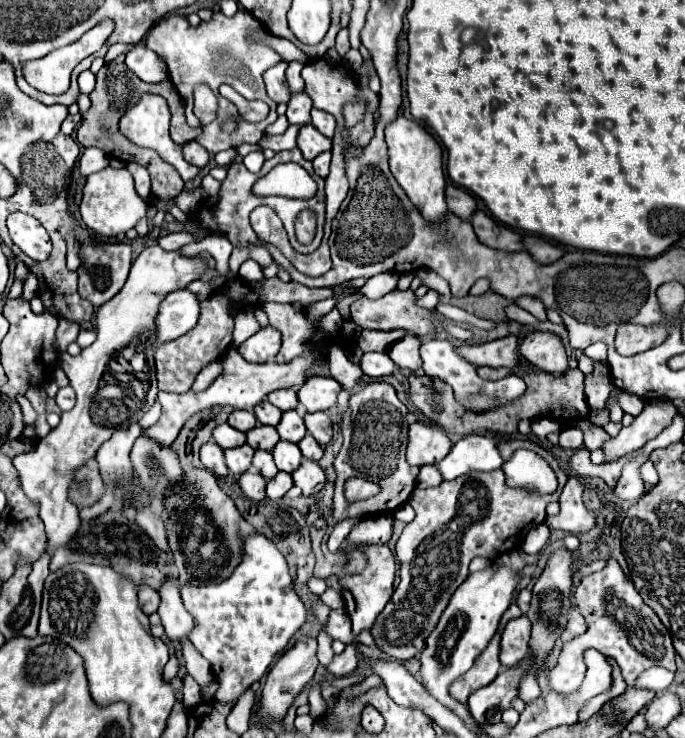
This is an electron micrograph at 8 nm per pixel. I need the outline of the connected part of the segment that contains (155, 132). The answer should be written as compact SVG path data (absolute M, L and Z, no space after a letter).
M143 93L141 99L139 99L135 105L127 107L127 111L125 111L125 115L121 117L121 123L119 123L119 125L121 125L121 131L123 131L135 145L147 147L147 149L155 149L155 151L161 155L163 161L171 163L171 165L179 171L179 175L183 177L183 181L189 181L189 179L193 179L193 177L199 173L199 167L187 163L185 157L183 157L181 145L177 145L177 143L169 137L169 121L171 121L171 113L169 113L167 101L165 101L163 97L159 97L159 95Z

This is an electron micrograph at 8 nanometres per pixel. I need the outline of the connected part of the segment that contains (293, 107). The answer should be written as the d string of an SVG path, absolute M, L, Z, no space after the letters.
M307 93L291 95L291 101L287 103L287 119L291 125L307 125L311 123L311 99Z

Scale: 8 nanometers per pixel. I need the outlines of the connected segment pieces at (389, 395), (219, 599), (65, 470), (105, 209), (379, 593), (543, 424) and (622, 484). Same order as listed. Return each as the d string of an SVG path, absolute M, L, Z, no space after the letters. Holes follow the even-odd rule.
M369 383L359 393L353 393L349 399L349 411L343 417L341 433L343 447L335 457L335 509L333 517L343 521L347 517L357 515L377 515L377 513L393 513L397 507L405 505L411 491L415 489L419 467L411 467L405 461L407 447L407 429L403 427L403 419L407 415L407 407L397 399L397 393L387 383ZM349 477L371 477L373 483L381 487L381 491L369 499L347 503L345 501L345 481Z
M259 533L245 541L243 561L235 567L229 579L201 587L185 585L181 587L181 599L185 609L195 617L195 631L189 639L211 663L213 675L219 683L215 701L231 707L251 683L267 673L275 655L287 647L307 615L305 605L293 591L285 557Z
M159 245L145 247L139 253L139 257L133 261L129 279L123 285L123 289L119 291L119 295L115 295L115 299L107 301L103 307L97 309L97 315L95 315L97 339L95 339L95 343L89 345L87 349L83 349L77 357L71 357L67 353L59 355L57 365L69 377L69 385L77 393L77 403L71 411L61 413L61 423L55 429L51 429L51 433L47 437L39 439L31 451L21 453L13 459L13 467L17 469L19 485L21 485L23 493L29 499L33 499L39 507L39 517L45 523L45 531L47 531L47 539L49 539L51 547L61 547L63 543L69 543L81 523L79 511L77 511L75 503L69 499L69 487L75 481L75 471L97 455L99 447L103 445L103 441L107 441L113 435L117 425L119 427L123 423L127 425L127 421L131 419L131 401L133 399L129 399L129 397L135 397L133 393L127 393L119 401L103 399L103 407L97 401L97 395L99 395L99 389L103 383L103 373L107 371L109 361L113 359L113 355L123 351L133 341L148 339L144 353L147 357L147 364L152 369L152 373L149 375L151 395L146 394L142 409L144 412L148 411L157 399L154 359L156 337L155 327L153 327L155 311L167 293L171 293L175 289L185 289L191 281L201 279L205 273L207 273L207 261L203 257L187 257L181 251L165 251Z
M105 167L99 173L87 177L81 199L81 217L93 233L101 237L115 237L119 233L125 233L147 217L147 207L149 203L137 195L133 187L133 177L125 167L121 169Z
M371 545L367 547L369 565L359 575L349 575L347 579L339 579L339 585L343 587L343 599L345 609L353 623L353 635L359 635L361 631L369 631L377 619L377 615L383 611L387 601L393 593L393 581L395 581L395 555L387 545Z
M537 417L531 421L531 433L537 437L537 439L545 439L549 433L553 431L561 431L561 425L549 417Z
M635 459L631 463L627 463L623 467L623 473L621 473L621 479L617 481L617 487L615 487L615 495L619 499L627 499L627 501L635 501L637 499L637 493L639 497L645 493L645 485L639 477L639 467L641 467L643 459Z

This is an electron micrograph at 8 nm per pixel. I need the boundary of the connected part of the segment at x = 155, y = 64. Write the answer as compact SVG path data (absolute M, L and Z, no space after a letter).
M135 45L127 53L125 65L145 83L159 83L167 79L167 75L163 75L163 63L159 63L157 53L147 49L145 45Z

